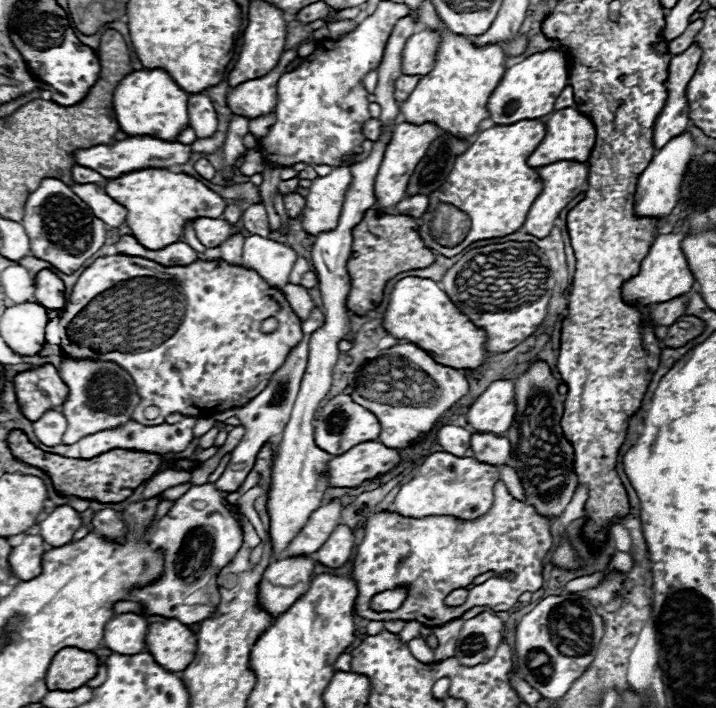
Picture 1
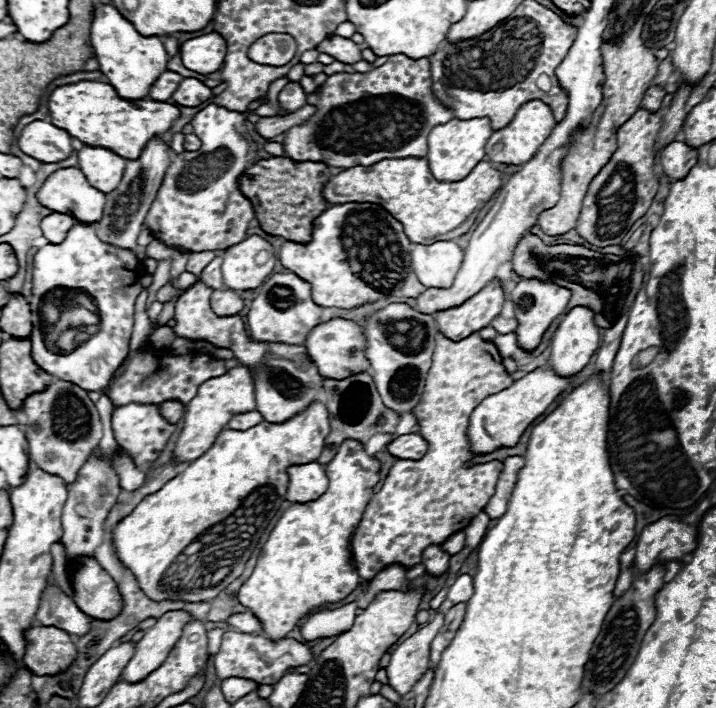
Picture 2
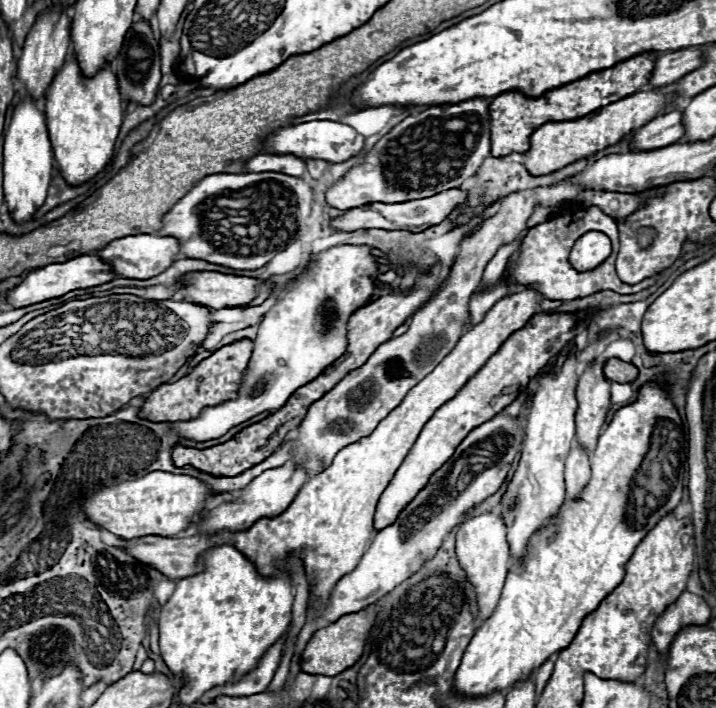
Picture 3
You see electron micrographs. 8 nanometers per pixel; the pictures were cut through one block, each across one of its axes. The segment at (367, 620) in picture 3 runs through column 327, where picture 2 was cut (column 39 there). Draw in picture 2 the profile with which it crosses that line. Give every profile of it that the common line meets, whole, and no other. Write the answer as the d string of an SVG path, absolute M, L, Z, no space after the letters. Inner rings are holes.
M36 626L24 632L28 646L24 666L38 676L60 674L76 660L76 646L64 630L54 626Z

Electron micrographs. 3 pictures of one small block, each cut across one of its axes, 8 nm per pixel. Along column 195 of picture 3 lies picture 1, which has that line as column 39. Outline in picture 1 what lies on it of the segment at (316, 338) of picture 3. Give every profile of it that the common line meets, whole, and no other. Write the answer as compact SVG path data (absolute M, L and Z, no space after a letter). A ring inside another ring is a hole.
M46 412L40 420L34 422L34 434L46 446L62 444L64 430L66 430L66 418L60 412Z

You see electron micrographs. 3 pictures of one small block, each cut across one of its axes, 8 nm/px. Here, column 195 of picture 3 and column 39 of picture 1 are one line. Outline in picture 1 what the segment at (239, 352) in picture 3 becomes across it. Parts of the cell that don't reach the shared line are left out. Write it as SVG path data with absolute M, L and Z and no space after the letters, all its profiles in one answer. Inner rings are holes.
M52 364L20 372L14 376L14 388L22 414L32 422L40 418L44 410L58 410L68 398L68 386Z

